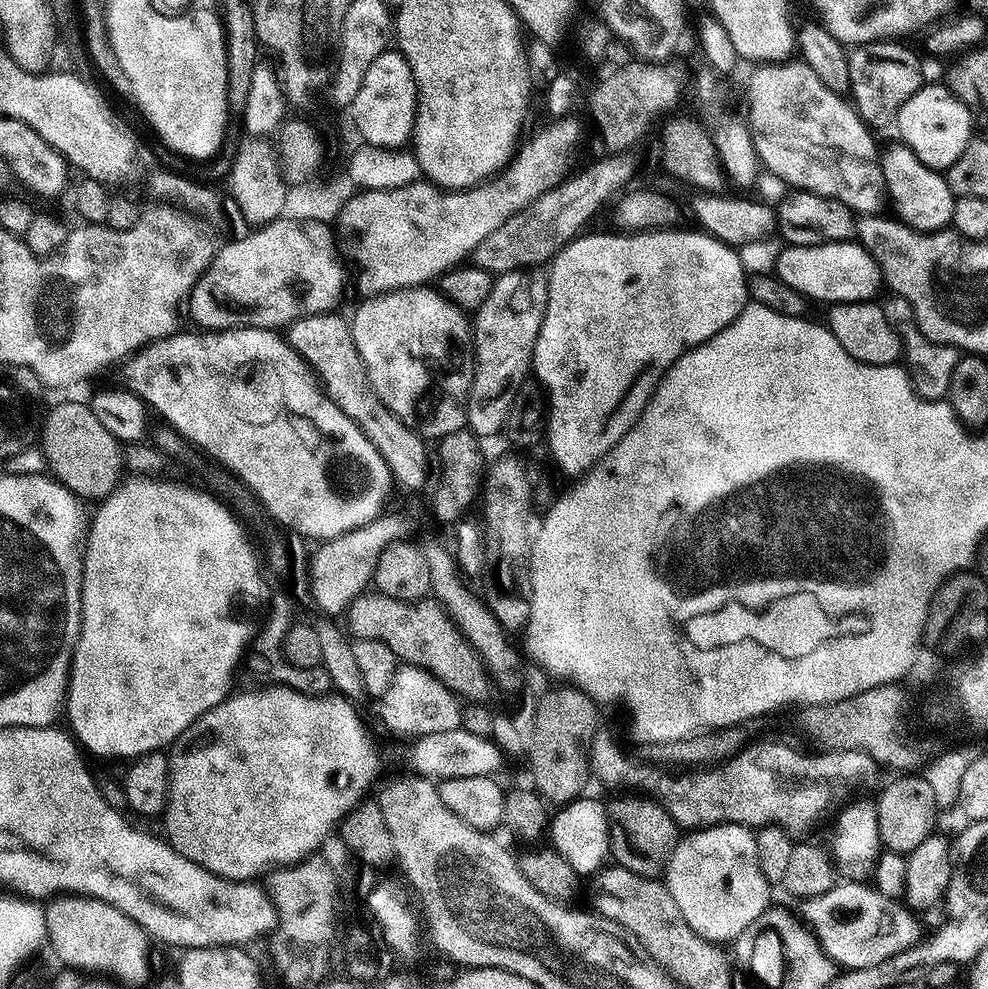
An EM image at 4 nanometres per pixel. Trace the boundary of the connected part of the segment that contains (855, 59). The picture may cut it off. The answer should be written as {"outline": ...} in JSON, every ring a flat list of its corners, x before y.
{"outline":[[900,42,861,44,848,52,850,66,850,100,856,113,873,130,888,128,897,123,902,106,926,83,920,60,903,48]]}

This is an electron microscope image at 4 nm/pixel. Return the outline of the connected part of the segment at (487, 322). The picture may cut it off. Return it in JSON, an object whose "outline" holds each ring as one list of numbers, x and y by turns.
{"outline":[[543,271,501,272,493,279,490,298,474,313,470,324,474,367,466,424,477,437,503,433,506,414,532,372,534,342,546,314,547,301,548,278]]}

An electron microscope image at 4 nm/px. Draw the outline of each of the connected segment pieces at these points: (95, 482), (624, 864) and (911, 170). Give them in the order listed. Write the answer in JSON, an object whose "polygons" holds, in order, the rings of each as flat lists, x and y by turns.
{"polygons":[[[62,402,51,407,42,425,40,446,44,448,51,475,83,501,102,502,118,490,126,468,124,448,99,422,91,405]],[[628,790,625,796,607,801,608,851,617,865,639,876,656,878,668,867,668,860,676,848,678,825,674,818,648,794]],[[902,142,893,148,883,149,880,169,884,175,884,190,887,199,892,200,892,208,900,223,918,232,938,232,952,223,953,195,947,179,937,169,927,168,923,162]]]}

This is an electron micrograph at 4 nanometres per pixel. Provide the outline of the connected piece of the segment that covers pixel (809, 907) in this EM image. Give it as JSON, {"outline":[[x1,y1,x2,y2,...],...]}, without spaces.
{"outline":[[838,882,826,894,801,899,799,904,799,919,816,937,821,951,844,970,878,966,900,952,909,951,921,939,921,921,907,907,899,908,893,897,883,896,874,886]]}

